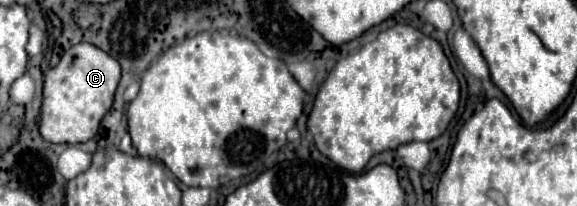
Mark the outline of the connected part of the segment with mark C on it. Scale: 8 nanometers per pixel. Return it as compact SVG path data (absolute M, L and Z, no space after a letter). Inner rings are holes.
M78 43L68 49L60 63L44 77L42 125L40 133L50 143L84 143L92 139L106 113L112 109L114 93L120 81L120 63L90 43Z

